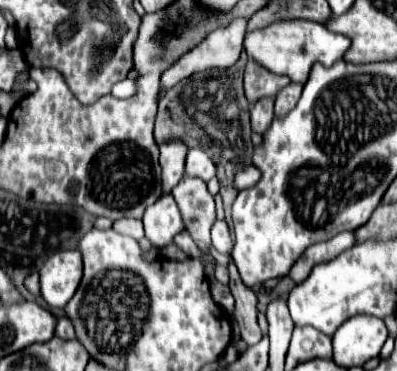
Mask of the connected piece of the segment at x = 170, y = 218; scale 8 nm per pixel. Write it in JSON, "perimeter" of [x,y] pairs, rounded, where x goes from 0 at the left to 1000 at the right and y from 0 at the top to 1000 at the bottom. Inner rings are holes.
{"perimeter":[[[411,526],[390,553],[370,558],[360,580],[365,606],[365,639],[380,650],[385,666],[421,666],[436,655],[436,639],[461,623],[456,574],[441,553],[441,536],[431,526]]]}

